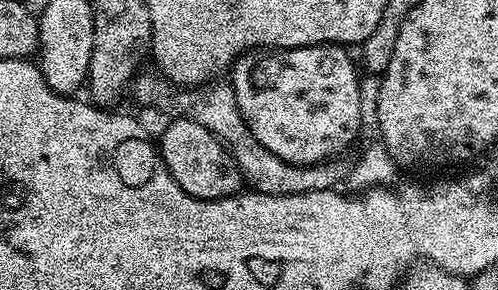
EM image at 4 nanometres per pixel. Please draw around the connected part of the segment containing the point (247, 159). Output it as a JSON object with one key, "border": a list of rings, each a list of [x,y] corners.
{"border":[[[143,72],[136,77],[133,83],[134,94],[136,100],[143,106],[156,106],[159,110],[176,110],[174,112],[176,115],[192,118],[194,122],[201,124],[201,128],[209,128],[209,132],[213,132],[215,139],[233,156],[233,160],[239,165],[239,171],[243,173],[246,185],[254,193],[264,194],[265,196],[301,196],[305,192],[325,192],[326,190],[336,189],[340,185],[338,182],[342,183],[349,173],[348,167],[346,165],[342,166],[342,161],[339,160],[318,162],[312,166],[292,166],[282,162],[277,156],[273,156],[273,152],[269,152],[269,148],[265,148],[265,144],[261,144],[261,140],[257,140],[257,136],[253,136],[249,124],[245,124],[245,120],[237,108],[237,100],[230,81],[215,80],[188,92],[186,89],[172,86],[158,72],[152,72],[152,74]]]}

